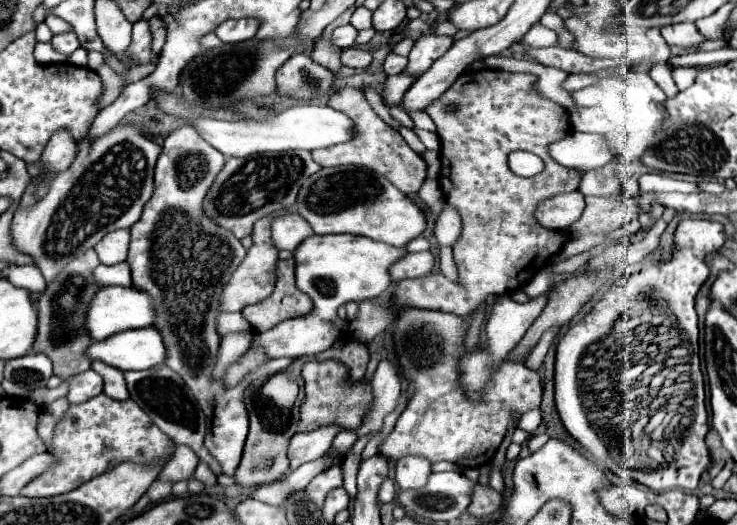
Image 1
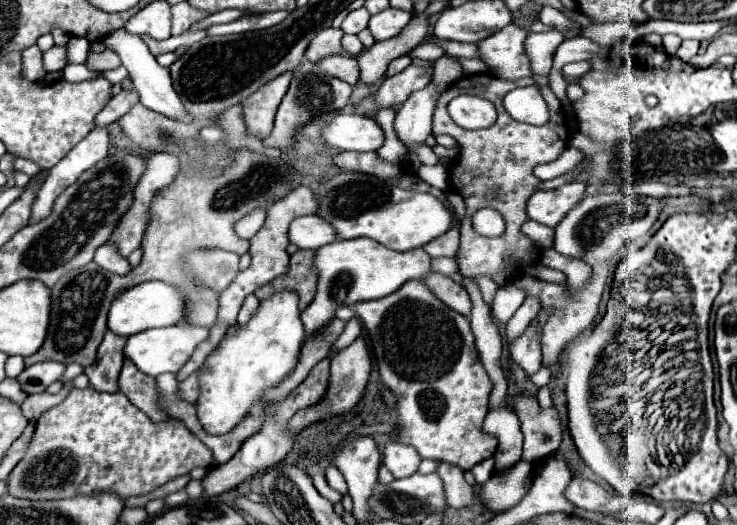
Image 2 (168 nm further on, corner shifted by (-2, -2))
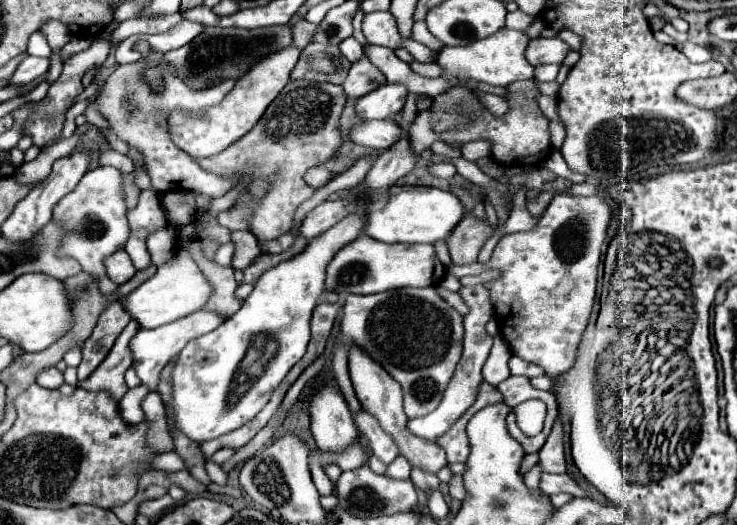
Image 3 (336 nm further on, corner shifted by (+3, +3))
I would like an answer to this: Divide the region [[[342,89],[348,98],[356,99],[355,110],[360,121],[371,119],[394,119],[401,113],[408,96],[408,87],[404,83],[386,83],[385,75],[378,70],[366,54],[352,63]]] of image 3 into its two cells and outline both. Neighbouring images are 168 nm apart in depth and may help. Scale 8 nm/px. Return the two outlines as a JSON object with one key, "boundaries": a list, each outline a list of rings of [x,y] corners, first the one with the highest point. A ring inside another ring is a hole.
{"boundaries":[[[[364,54],[360,60],[352,63],[342,89],[348,98],[358,99],[383,84],[386,84],[385,75]]],[[[386,83],[356,99],[355,110],[360,121],[394,119],[401,113],[408,96],[404,83]]]]}

